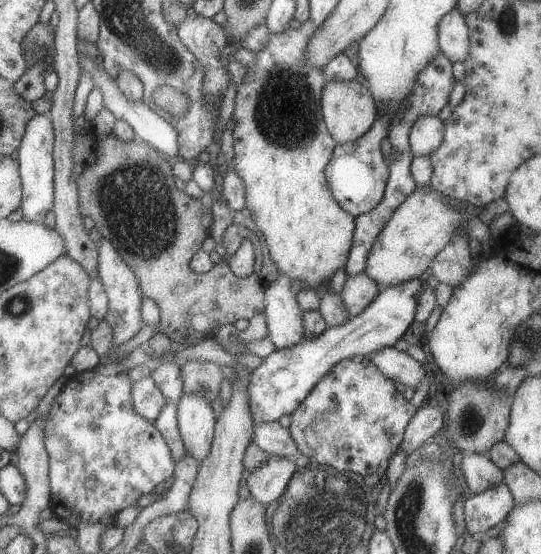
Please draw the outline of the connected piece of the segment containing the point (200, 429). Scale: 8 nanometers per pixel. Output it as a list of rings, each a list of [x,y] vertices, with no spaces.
[[[182,394],[177,409],[177,428],[186,453],[200,463],[209,452],[214,431],[214,413],[204,398]]]

